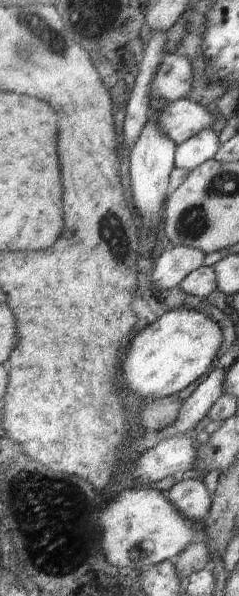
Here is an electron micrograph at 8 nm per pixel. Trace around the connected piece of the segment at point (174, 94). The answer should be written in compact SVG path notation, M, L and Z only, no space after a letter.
M166 53L153 73L151 93L167 102L184 98L192 83L192 70L189 61L180 53Z

